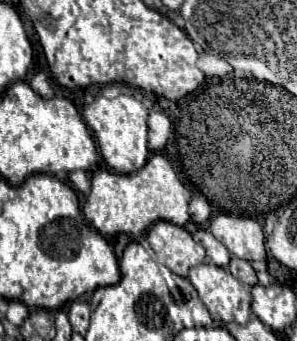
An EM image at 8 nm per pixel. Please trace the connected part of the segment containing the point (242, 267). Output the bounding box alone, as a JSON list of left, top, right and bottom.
[229,257,257,285]

